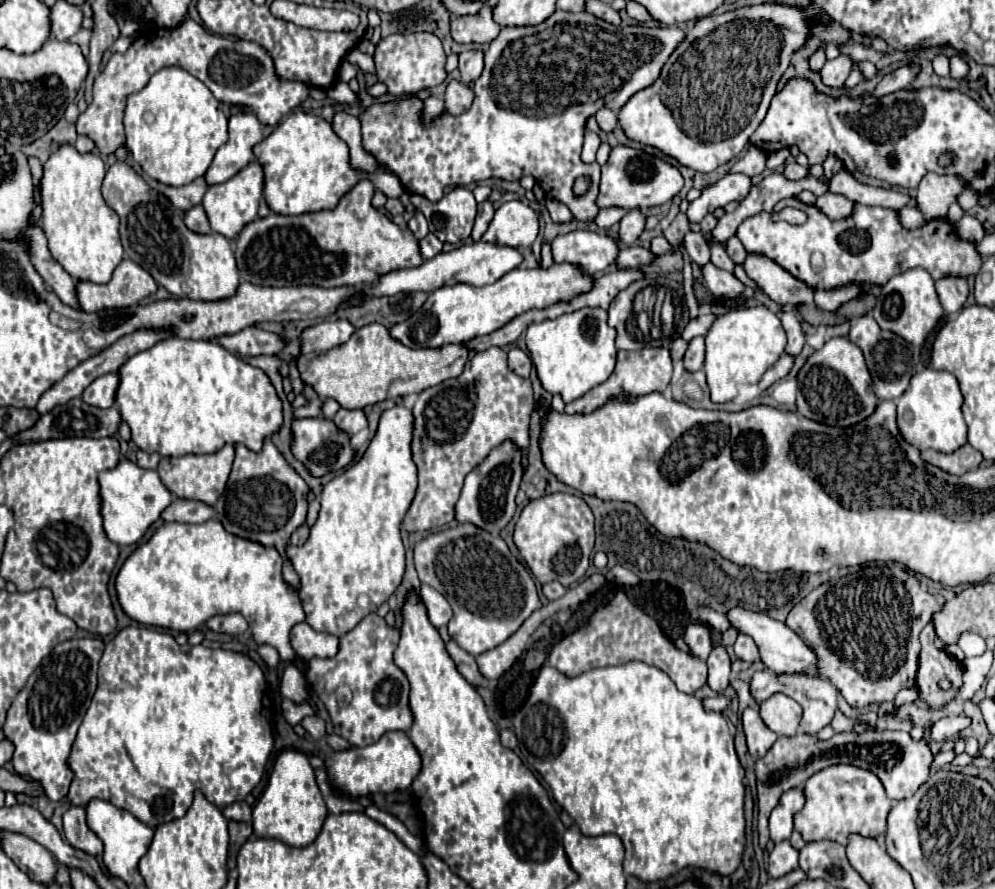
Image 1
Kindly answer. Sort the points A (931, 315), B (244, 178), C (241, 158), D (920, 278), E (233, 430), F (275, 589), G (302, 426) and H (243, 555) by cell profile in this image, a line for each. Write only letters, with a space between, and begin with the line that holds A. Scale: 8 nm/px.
A D
B
C
E
F H
G

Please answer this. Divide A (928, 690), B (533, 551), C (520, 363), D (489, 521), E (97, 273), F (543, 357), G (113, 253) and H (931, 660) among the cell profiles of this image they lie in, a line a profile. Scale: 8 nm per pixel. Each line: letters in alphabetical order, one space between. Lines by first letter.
A H
B
C
D
E G
F

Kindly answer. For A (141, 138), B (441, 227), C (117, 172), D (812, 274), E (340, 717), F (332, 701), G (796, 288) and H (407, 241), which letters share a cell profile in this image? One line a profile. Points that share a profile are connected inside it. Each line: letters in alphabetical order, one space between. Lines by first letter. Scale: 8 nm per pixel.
A
B
C
D
E F
G
H

